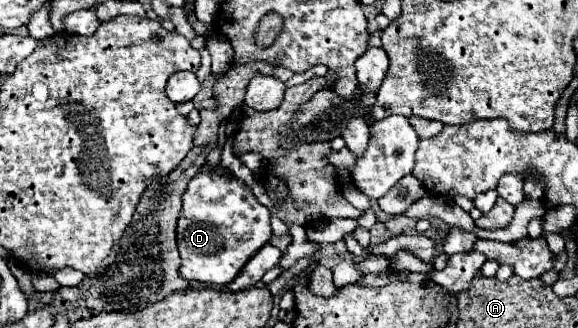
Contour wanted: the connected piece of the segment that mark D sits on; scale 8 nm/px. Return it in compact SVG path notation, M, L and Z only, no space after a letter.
M199 172L191 178L183 194L183 210L177 222L177 244L181 252L181 276L187 280L199 280L205 284L227 284L239 276L249 258L271 240L269 208L259 204L245 182L227 174Z

